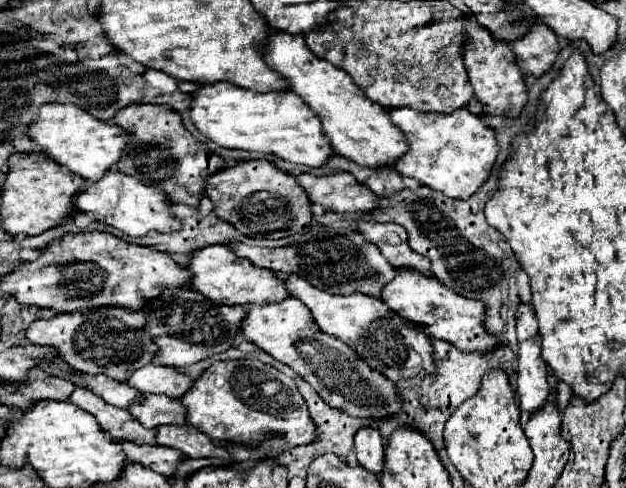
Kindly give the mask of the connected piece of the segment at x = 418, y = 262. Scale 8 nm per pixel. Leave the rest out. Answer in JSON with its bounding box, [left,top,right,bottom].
[358,222,430,274]

